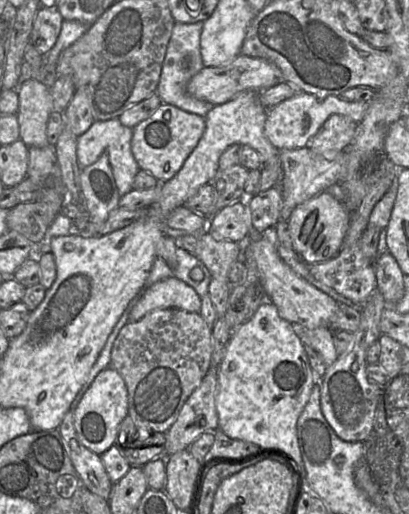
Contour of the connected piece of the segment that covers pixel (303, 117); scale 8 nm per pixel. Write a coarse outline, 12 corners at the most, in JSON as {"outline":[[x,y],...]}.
{"outline":[[297,92],[267,108],[278,150],[308,146],[331,115],[359,123],[369,102]]}

